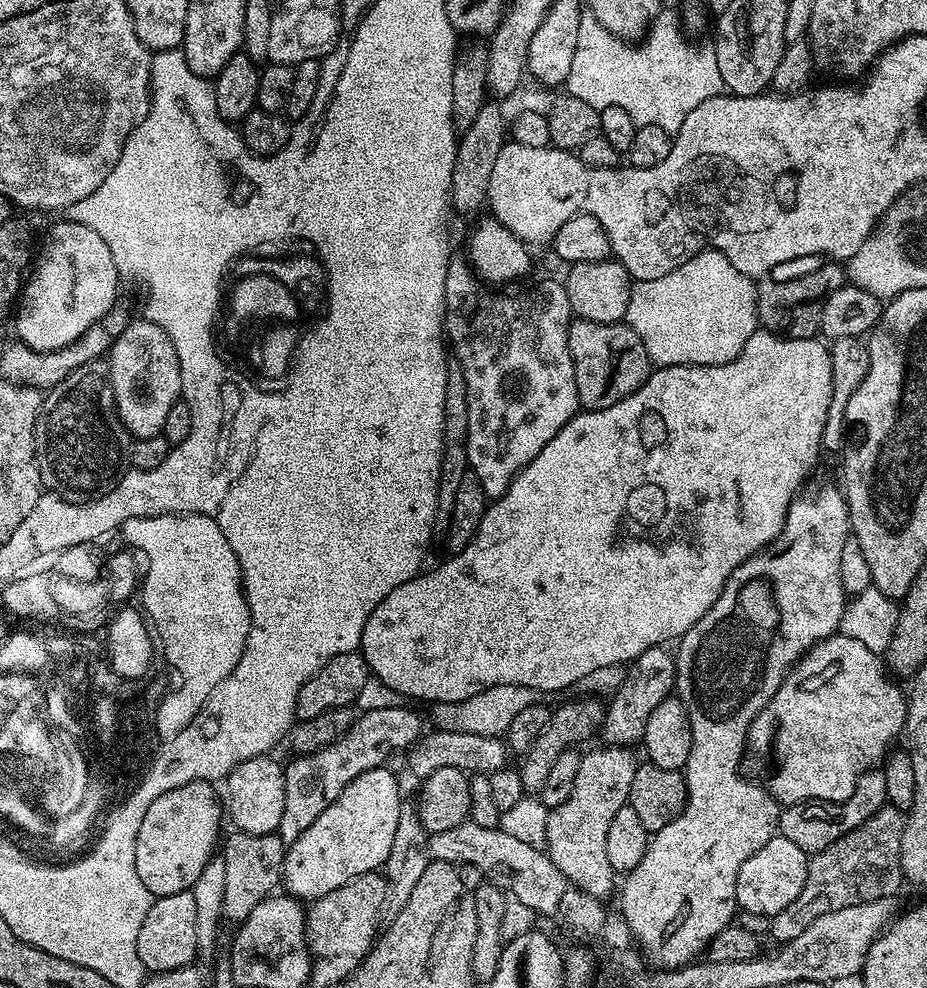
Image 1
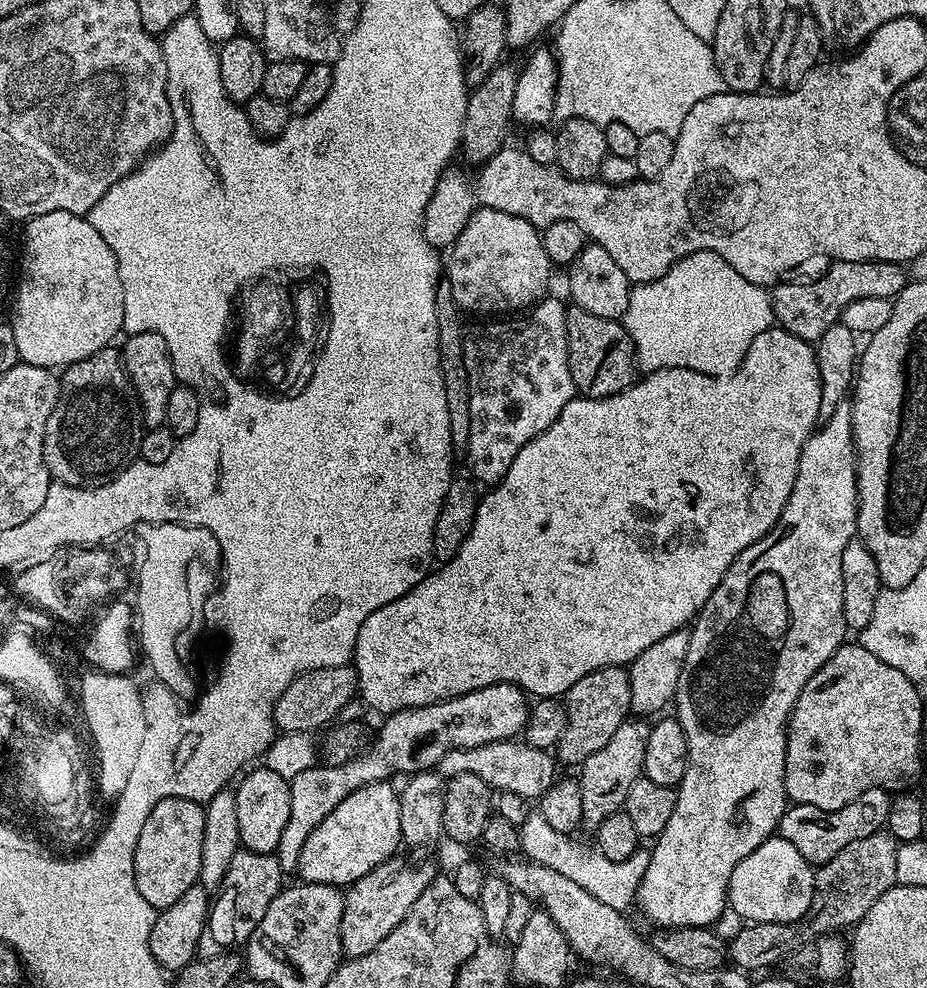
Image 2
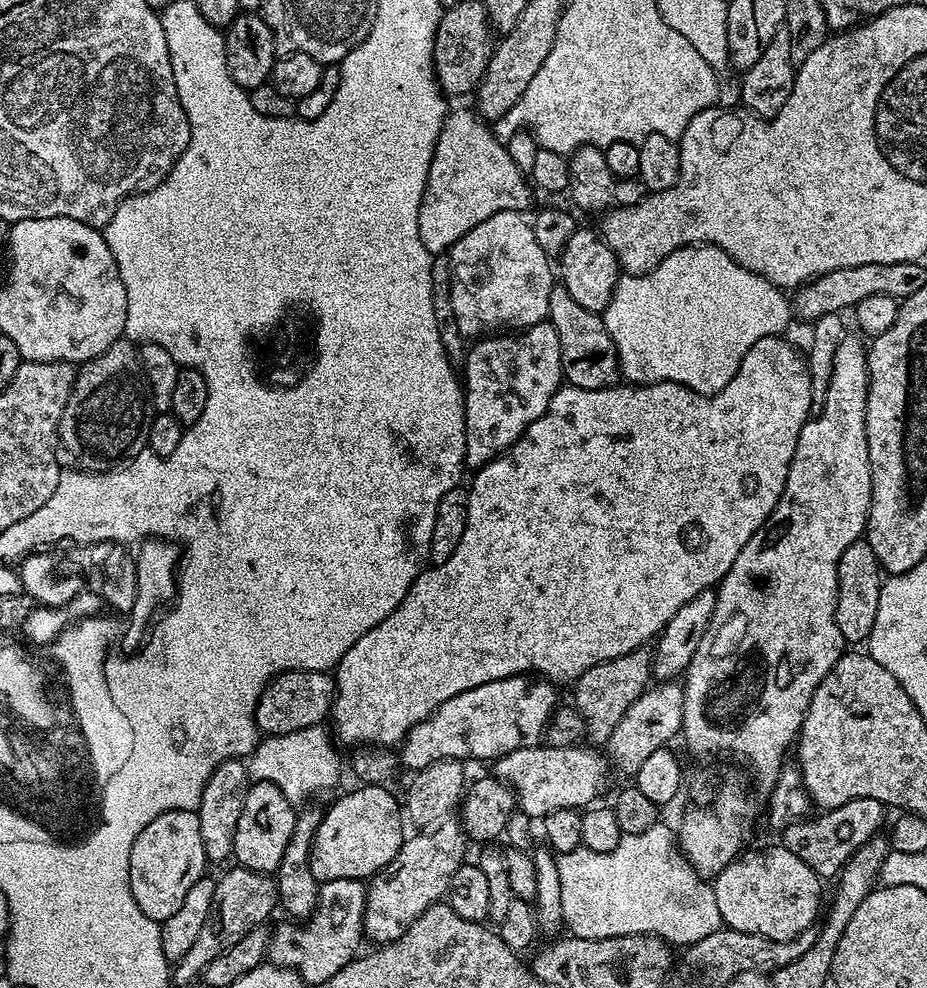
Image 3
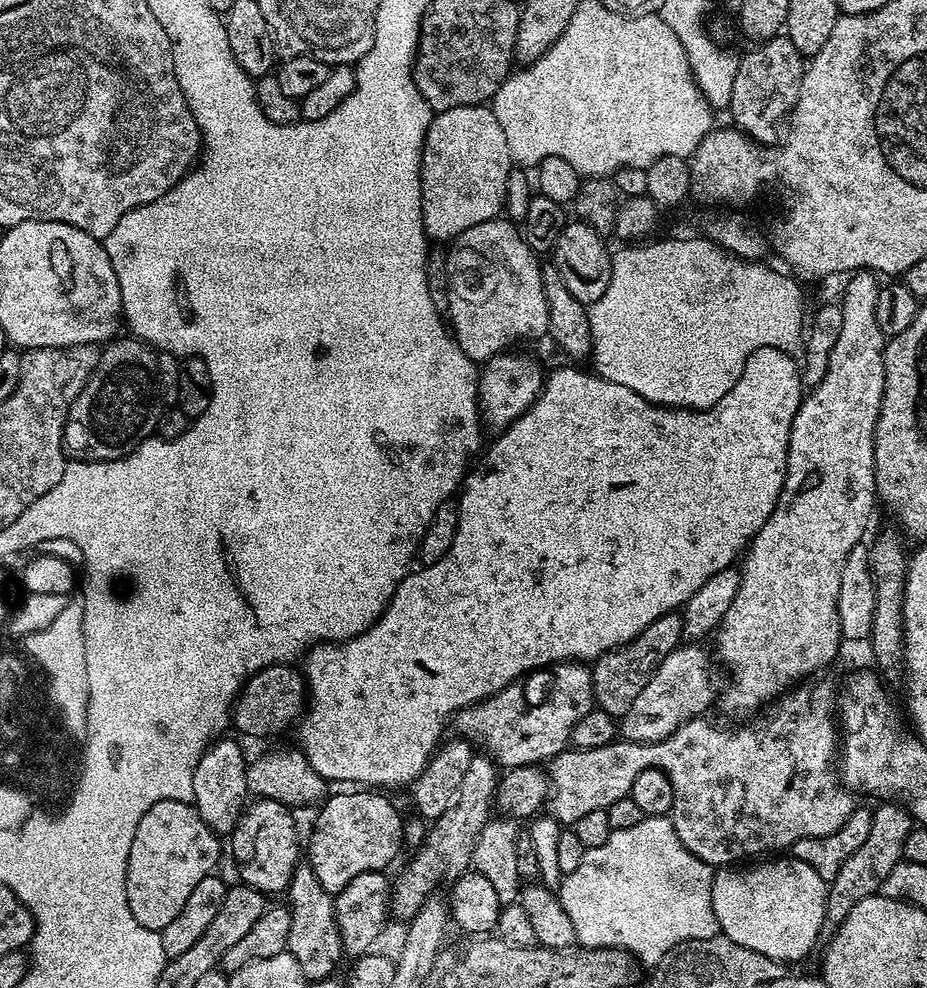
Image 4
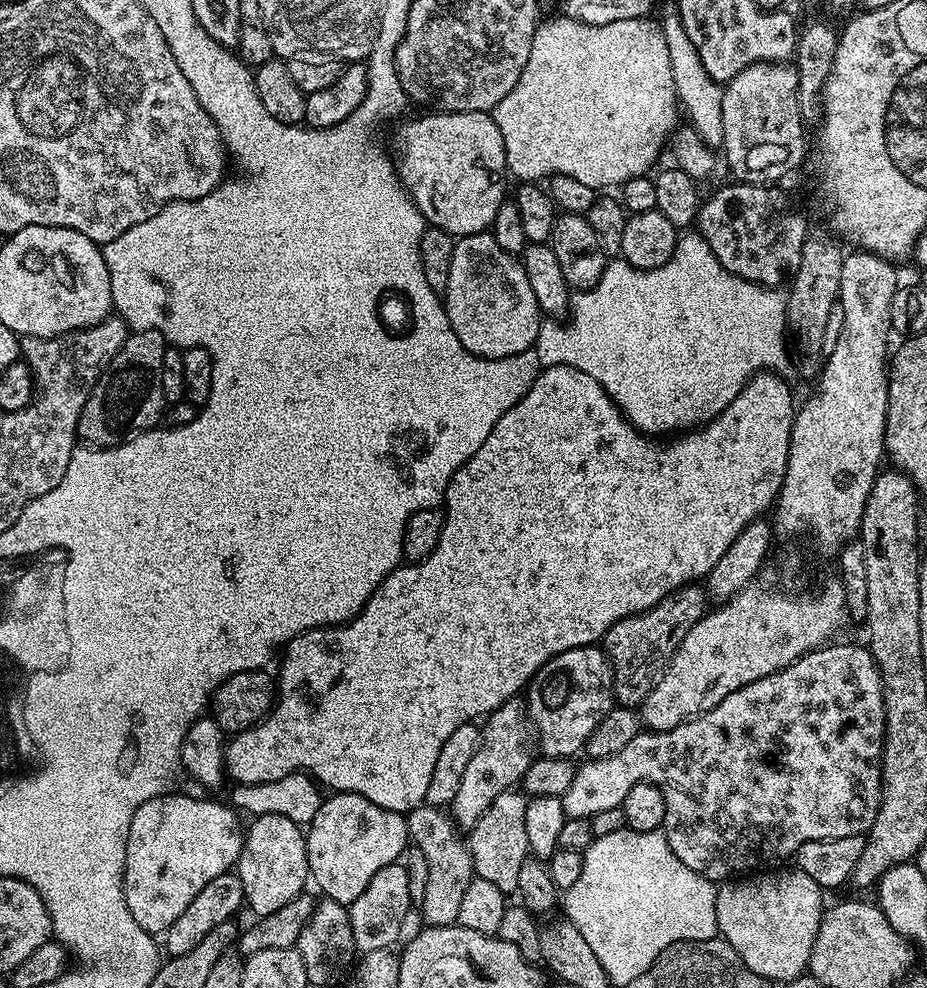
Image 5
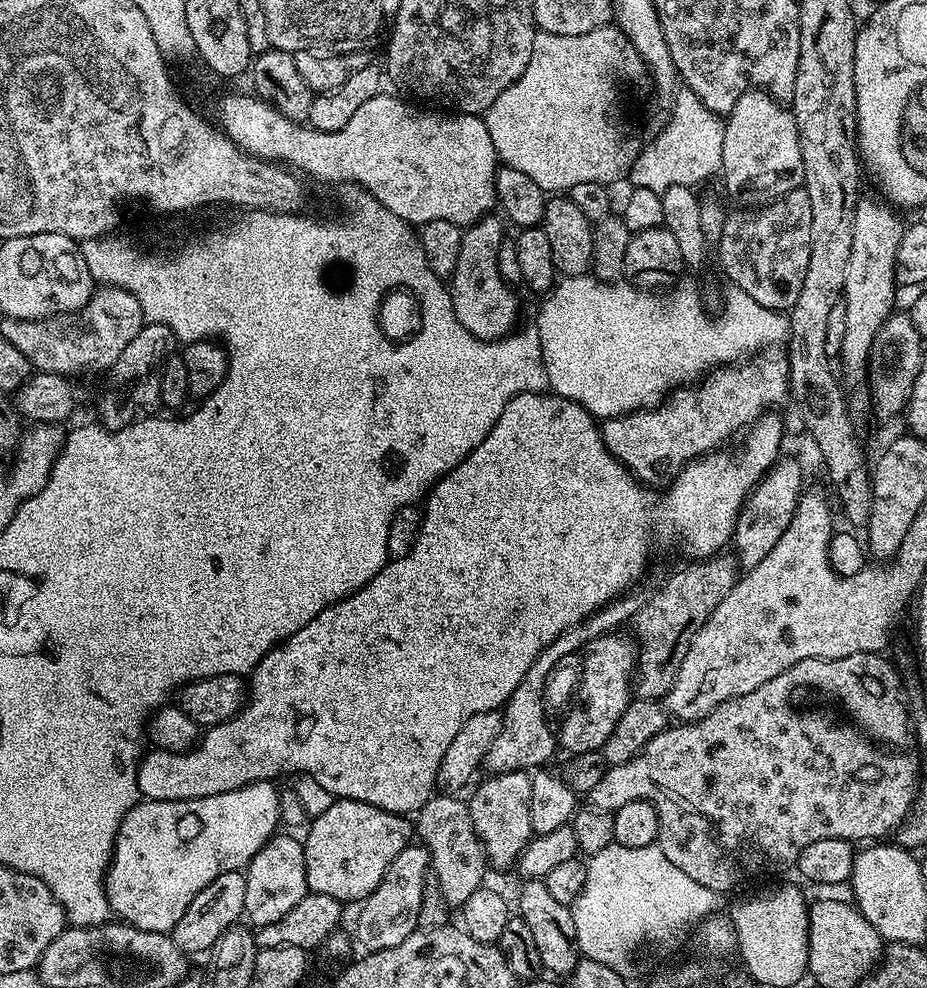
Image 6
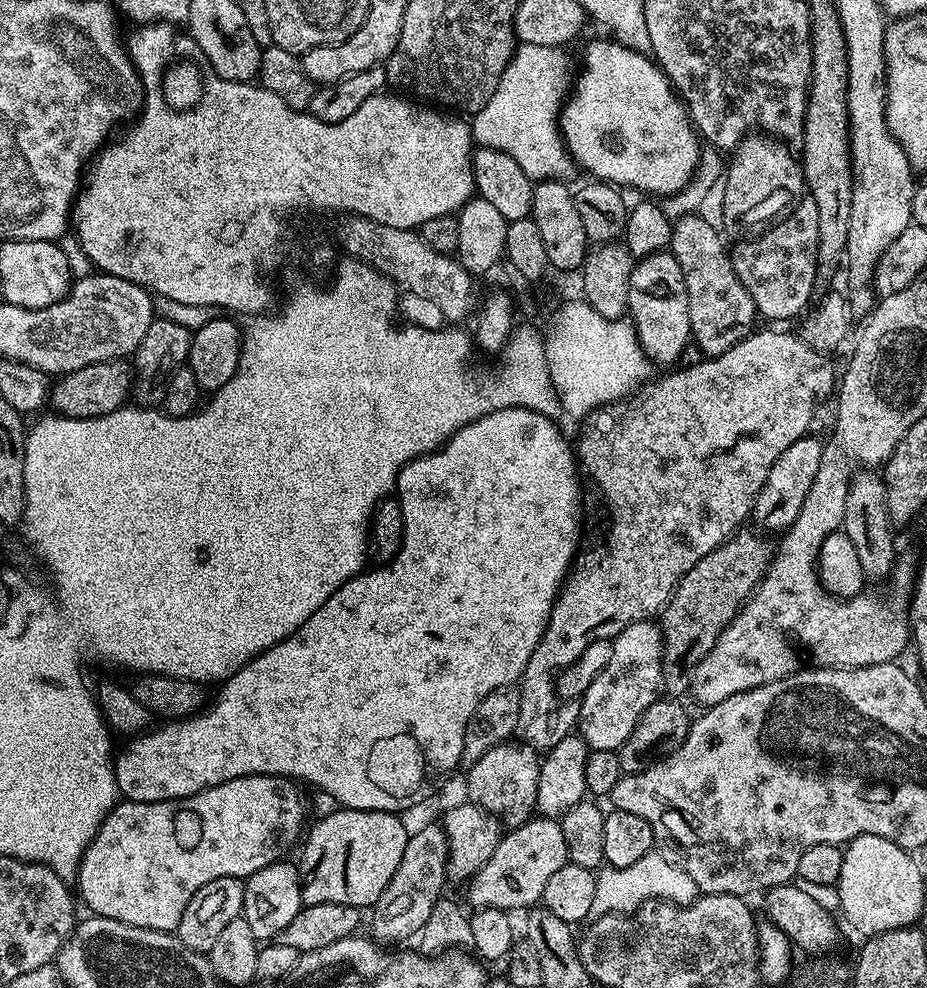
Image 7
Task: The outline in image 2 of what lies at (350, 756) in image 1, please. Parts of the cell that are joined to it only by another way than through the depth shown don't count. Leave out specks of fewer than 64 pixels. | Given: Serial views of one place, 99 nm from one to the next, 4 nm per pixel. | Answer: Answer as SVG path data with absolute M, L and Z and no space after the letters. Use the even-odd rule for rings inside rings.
M495 684L440 700L437 704L391 713L360 756L344 765L321 763L290 780L290 819L274 853L280 868L285 874L296 872L302 846L306 846L306 838L314 834L314 826L319 826L322 818L326 818L342 798L354 794L354 790L391 781L391 776L400 776L403 772L415 774L435 769L444 755L459 748L486 746L490 742L519 737L528 721L529 707L529 697L519 684Z

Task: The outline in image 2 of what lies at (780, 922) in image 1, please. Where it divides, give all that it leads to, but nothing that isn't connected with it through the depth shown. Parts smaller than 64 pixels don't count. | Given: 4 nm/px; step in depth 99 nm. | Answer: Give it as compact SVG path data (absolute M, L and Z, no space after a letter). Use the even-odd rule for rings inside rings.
M881 830L870 834L870 838L858 838L858 842L850 842L850 846L846 846L846 850L838 850L838 854L834 854L834 858L830 858L830 862L821 864L815 869L816 893L812 899L812 911L808 913L806 919L794 924L748 924L728 944L731 963L741 970L753 970L752 968L768 970L771 969L768 967L772 964L772 960L768 956L774 955L775 952L789 951L788 953L791 953L817 936L823 936L833 930L844 930L840 928L846 927L845 929L847 929L849 926L855 926L864 917L866 910L870 910L870 906L874 906L874 902L878 902L878 898L882 898L882 894L886 894L886 890L890 890L893 884L897 883L895 876L897 847L898 842L891 833Z

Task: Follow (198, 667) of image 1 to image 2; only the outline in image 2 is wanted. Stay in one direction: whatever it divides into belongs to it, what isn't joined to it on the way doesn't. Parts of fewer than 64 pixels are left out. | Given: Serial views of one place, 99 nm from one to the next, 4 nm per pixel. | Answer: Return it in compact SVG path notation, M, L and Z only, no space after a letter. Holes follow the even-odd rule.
M144 528L144 544L148 544L148 564L144 564L146 580L141 581L140 605L142 615L142 635L148 660L154 663L156 672L168 680L168 686L177 696L184 692L192 692L192 680L188 680L188 672L180 668L180 660L176 660L176 652L172 652L172 640L176 640L176 626L185 627L192 619L192 608L188 608L188 588L184 588L184 564L188 560L196 560L196 556L212 556L212 552L220 552L218 544L212 544L214 534L210 530L192 532L192 528ZM163 620L176 620L176 626L152 628L152 624L160 624Z

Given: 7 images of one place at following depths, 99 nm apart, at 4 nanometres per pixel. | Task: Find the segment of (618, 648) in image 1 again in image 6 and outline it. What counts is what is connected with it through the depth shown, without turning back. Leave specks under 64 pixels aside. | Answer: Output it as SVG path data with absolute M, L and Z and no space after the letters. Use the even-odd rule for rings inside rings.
M547 391L543 392L523 392L518 394L506 406L506 410L502 410L502 414L498 418L498 422L494 422L494 426L490 430L490 434L486 434L486 438L482 438L482 442L478 442L478 446L473 450L470 455L460 463L454 470L450 470L437 484L432 485L426 499L422 504L422 519L420 521L420 533L414 542L414 546L410 550L410 554L406 554L406 558L398 558L397 560L389 559L385 564L384 569L378 574L374 574L374 578L370 578L370 582L366 582L366 586L362 586L357 592L351 592L346 598L342 598L338 603L331 604L326 610L322 610L322 614L318 614L310 622L306 622L306 626L302 626L302 630L298 630L288 640L271 648L262 659L256 663L255 668L250 673L250 699L245 703L244 707L232 717L231 720L224 720L220 724L213 724L201 735L198 746L191 748L188 752L166 752L163 750L152 750L152 753L145 755L141 759L137 770L136 777L138 778L138 790L141 797L145 800L193 800L194 798L206 798L214 794L226 794L230 790L238 790L247 784L253 784L259 780L270 780L273 782L279 781L279 776L288 776L291 772L308 772L308 776L321 788L324 792L329 792L329 797L339 798L341 800L361 800L370 806L378 806L387 812L395 812L397 814L412 814L422 807L428 800L429 796L433 795L436 788L436 775L438 774L438 766L442 762L442 758L446 755L446 750L450 747L450 742L454 742L454 737L458 735L458 730L462 730L462 726L466 722L466 718L470 718L474 714L482 714L486 710L500 710L508 703L510 694L514 694L514 690L518 690L518 682L522 682L522 678L526 674L526 670L530 670L532 663L538 658L538 654L542 650L546 650L546 646L550 646L564 633L568 628L574 627L576 624L582 623L587 616L593 616L599 608L606 607L607 604L612 603L614 600L620 599L621 596L631 593L632 588L644 576L644 571L648 568L648 559L652 556L652 551L655 548L677 548L680 552L685 552L688 558L695 558L696 560L707 560L710 556L723 553L729 547L732 535L736 529L738 522L738 514L742 510L742 506L748 501L748 496L752 489L760 483L760 479L767 474L777 460L781 459L782 452L780 452L780 443L784 440L784 424L778 417L774 416L775 413L768 412L760 417L755 424L747 429L743 437L744 445L741 446L737 452L724 452L728 450L717 450L709 452L708 455L700 457L698 460L691 460L687 466L679 472L676 479L667 485L664 497L659 500L655 496L653 489L649 485L636 479L633 473L629 472L615 456L609 452L606 442L604 441L601 429L598 427L597 417L593 416L579 400L571 399L567 396L557 396L549 394Z

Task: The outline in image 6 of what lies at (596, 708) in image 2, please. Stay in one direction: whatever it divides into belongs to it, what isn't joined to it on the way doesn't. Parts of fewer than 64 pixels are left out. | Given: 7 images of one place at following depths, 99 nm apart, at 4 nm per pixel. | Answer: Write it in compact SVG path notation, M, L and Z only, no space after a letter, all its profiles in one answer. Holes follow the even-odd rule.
M717 554L707 560L688 562L685 568L680 568L649 600L641 603L640 609L632 615L630 621L631 635L638 645L636 653L636 671L634 673L634 692L641 700L663 701L668 691L674 686L678 678L678 670L682 666L682 658L686 658L686 650L690 650L690 642L698 630L714 614L718 602L730 594L738 579L738 561L732 554Z

